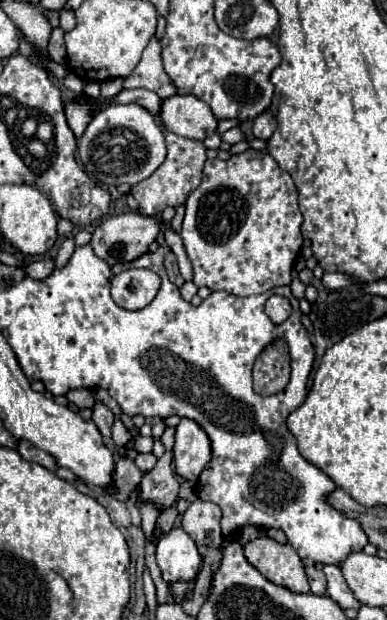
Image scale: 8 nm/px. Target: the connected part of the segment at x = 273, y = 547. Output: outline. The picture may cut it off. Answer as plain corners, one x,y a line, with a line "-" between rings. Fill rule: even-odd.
258,537
244,547
244,555
268,581
294,593
310,593
304,563
292,545
280,545
270,537

